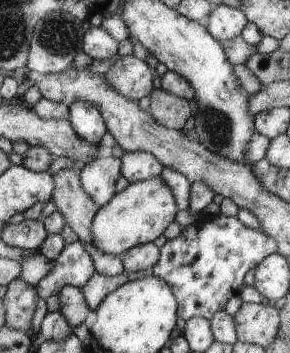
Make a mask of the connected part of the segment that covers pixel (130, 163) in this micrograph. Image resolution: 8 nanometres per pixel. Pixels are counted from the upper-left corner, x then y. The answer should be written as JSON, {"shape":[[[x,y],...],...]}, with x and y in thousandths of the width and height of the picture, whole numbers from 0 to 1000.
{"shape":[[[434,431],[414,456],[414,499],[448,518],[528,507],[562,484],[559,465],[503,431]]]}

